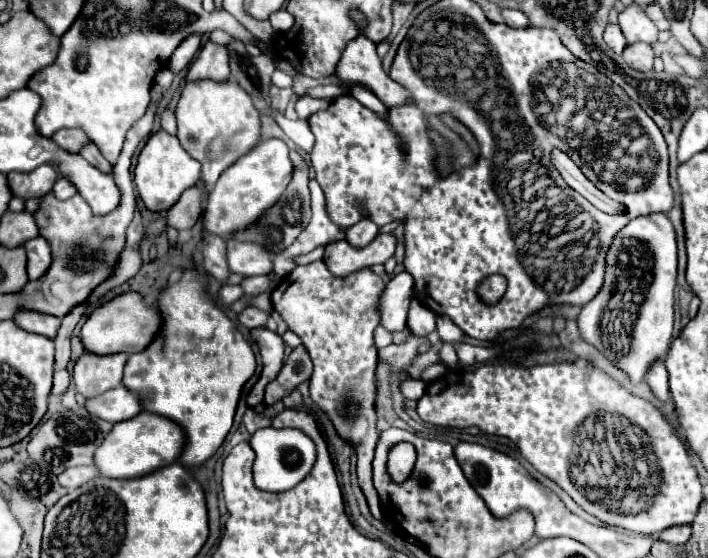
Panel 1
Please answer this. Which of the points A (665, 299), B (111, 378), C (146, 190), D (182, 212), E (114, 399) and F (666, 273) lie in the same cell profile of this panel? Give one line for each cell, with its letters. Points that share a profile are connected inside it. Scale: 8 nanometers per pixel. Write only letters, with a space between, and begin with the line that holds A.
A F
B
C
D
E

